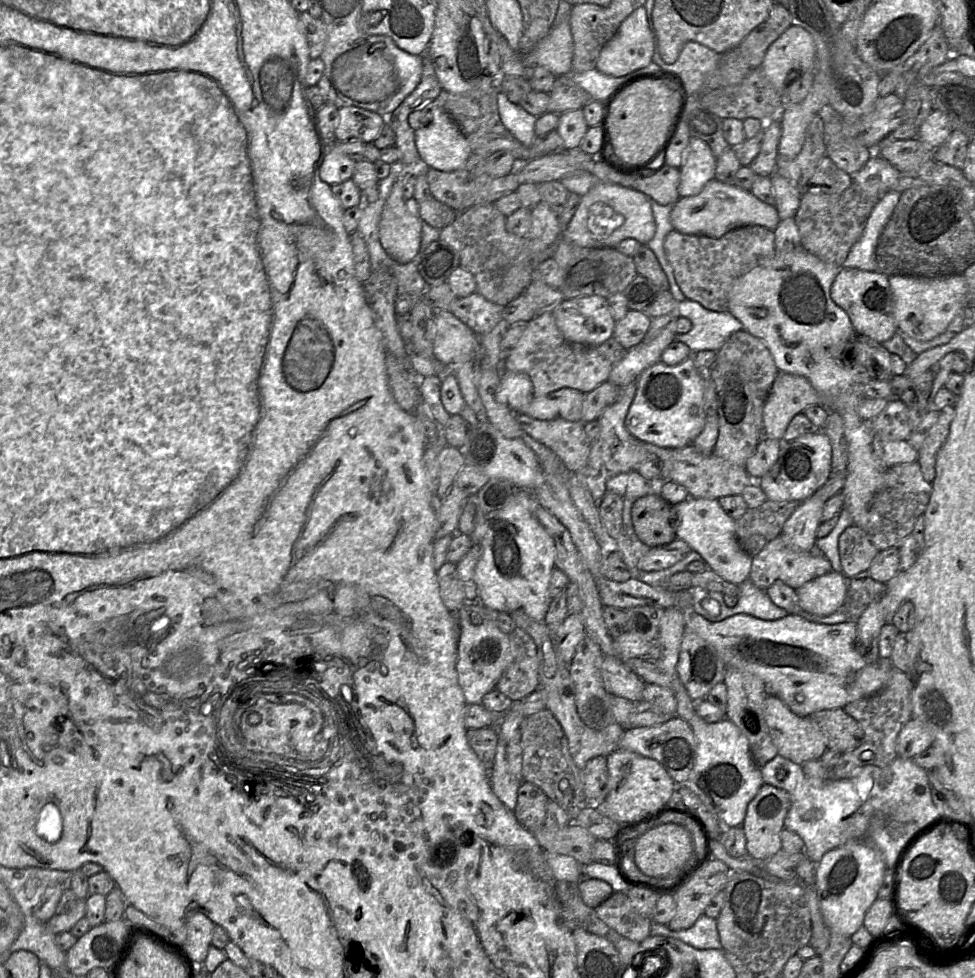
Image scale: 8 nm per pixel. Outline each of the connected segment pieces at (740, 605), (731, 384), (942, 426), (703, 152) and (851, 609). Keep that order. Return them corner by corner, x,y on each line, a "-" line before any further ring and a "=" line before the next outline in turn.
749,578
742,582
739,586
739,598
737,605
735,607
729,608
724,603
724,597
721,592
709,592
708,593
709,599
716,600
720,605
720,613
718,616
708,616
708,621
712,623
718,623
729,617
732,617
737,614
746,614
753,616
758,619
762,619
765,621
774,621
781,618
786,617
788,612
782,608
777,607
772,603
769,596
767,595
766,591
758,588
=
745,329
733,333
716,352
716,360
710,369
718,399
719,434
713,454
736,465
745,467
746,461
753,455
760,440
765,437
763,410
771,387
779,373
774,358
758,337
=
946,406
939,411
936,424
930,429
921,448
918,450
917,463
926,481
932,483
936,475
936,456
949,434
955,407
=
690,137
684,160
680,168
680,197
697,195
715,178
716,158
709,145
702,139
=
867,571
860,572
849,579
848,591
844,603
849,622
856,622
866,608
881,598
886,584
872,579

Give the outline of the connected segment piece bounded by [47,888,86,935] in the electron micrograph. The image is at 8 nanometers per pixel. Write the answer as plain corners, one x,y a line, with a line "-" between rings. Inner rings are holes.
65,889
53,916
47,921
48,929
55,935
70,931
86,914
86,899
81,899
70,889

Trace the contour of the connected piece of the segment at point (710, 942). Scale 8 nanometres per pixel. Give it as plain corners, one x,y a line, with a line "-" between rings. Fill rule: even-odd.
704,914
690,928
673,930
673,937
696,949
722,949
716,919

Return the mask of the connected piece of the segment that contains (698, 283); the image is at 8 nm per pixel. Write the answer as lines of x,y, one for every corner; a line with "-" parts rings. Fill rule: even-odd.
761,225
735,228
720,237
689,235
672,230
665,238
664,249
685,297
707,309
726,312
729,311
728,294
734,281
776,252
775,233

